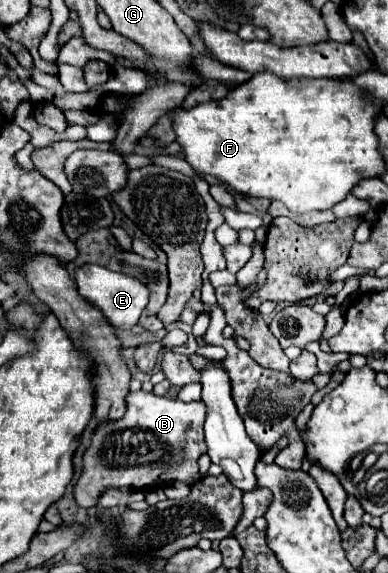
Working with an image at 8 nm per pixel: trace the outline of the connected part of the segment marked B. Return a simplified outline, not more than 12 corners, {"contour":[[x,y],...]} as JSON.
{"contour":[[128,393],[98,425],[74,487],[194,485],[206,405]]}

